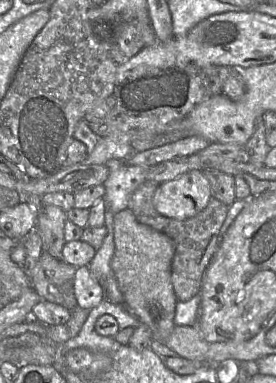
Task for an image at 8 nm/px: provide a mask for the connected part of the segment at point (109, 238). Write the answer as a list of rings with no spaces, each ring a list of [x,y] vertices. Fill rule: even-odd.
[[[105,210],[104,226],[107,229],[107,235],[104,238],[102,246],[96,250],[95,256],[88,267],[103,287],[105,299],[123,305],[124,298],[118,288],[116,278],[110,266],[115,251],[113,220],[114,214],[109,210]]]

